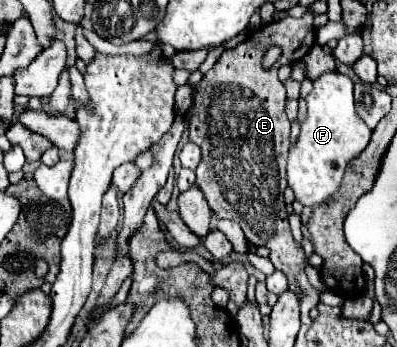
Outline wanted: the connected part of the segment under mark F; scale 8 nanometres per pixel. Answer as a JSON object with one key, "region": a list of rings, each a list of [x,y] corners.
{"region":[[[338,71],[318,77],[308,95],[308,117],[300,125],[300,135],[288,153],[288,187],[296,199],[310,209],[326,203],[340,189],[348,163],[366,149],[370,133],[356,113],[350,77]]]}

